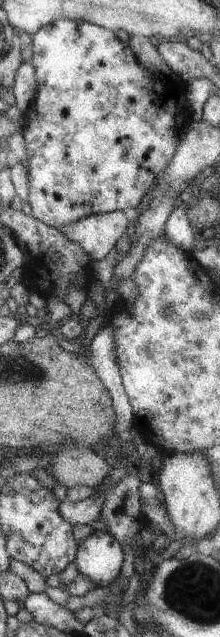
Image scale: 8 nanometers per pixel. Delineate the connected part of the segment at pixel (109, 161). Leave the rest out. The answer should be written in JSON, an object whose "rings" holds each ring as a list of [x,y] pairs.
{"rings":[[[59,19],[53,23],[47,23],[39,31],[35,31],[31,39],[32,51],[29,63],[35,70],[37,88],[33,103],[22,112],[22,137],[28,165],[26,169],[28,177],[27,200],[31,208],[30,215],[49,227],[59,229],[63,225],[77,223],[77,219],[87,217],[87,215],[111,213],[112,211],[131,213],[139,205],[146,193],[145,191],[153,185],[153,180],[166,168],[171,157],[175,155],[182,136],[178,132],[178,128],[175,127],[175,119],[180,114],[182,106],[187,110],[186,103],[179,95],[179,91],[170,90],[169,80],[143,69],[128,44],[118,40],[109,29],[87,22]]]}

